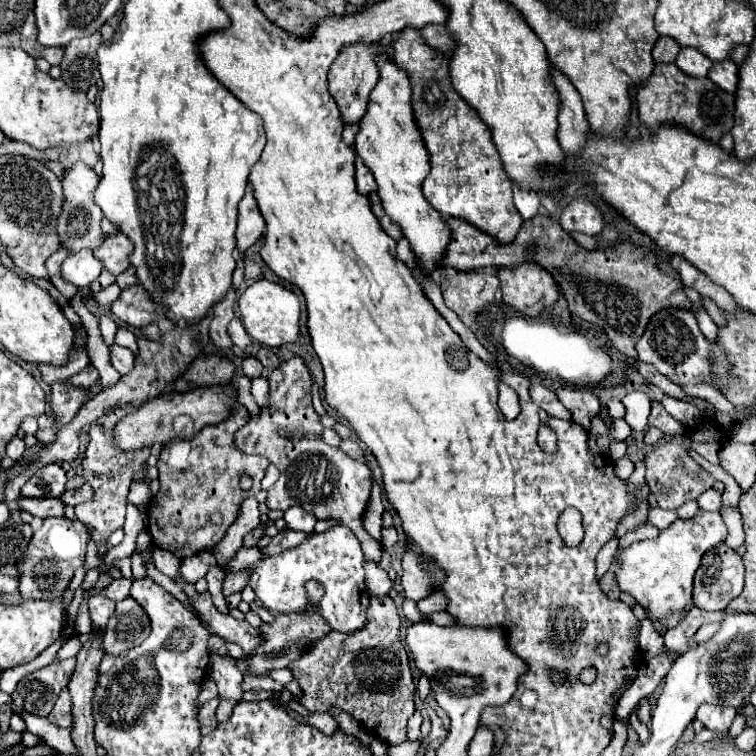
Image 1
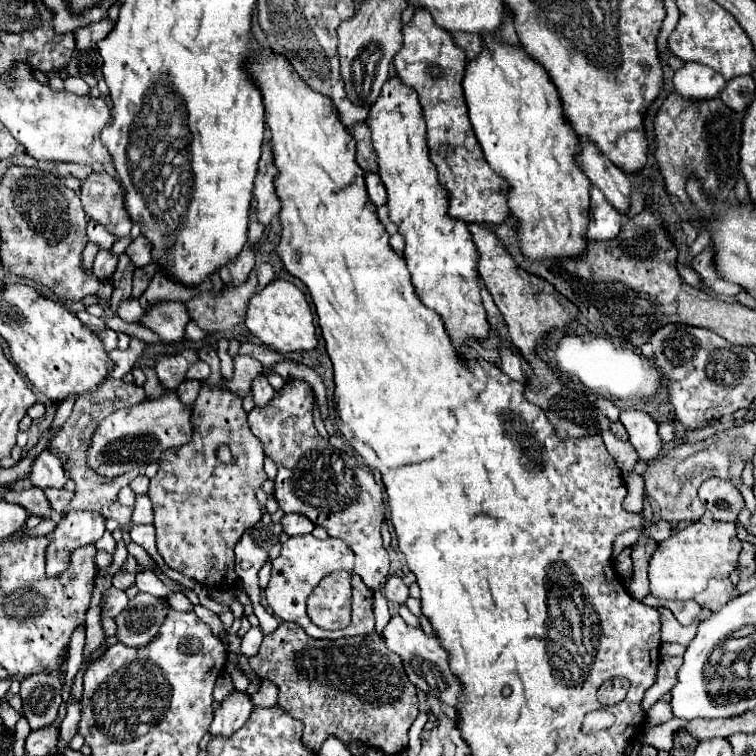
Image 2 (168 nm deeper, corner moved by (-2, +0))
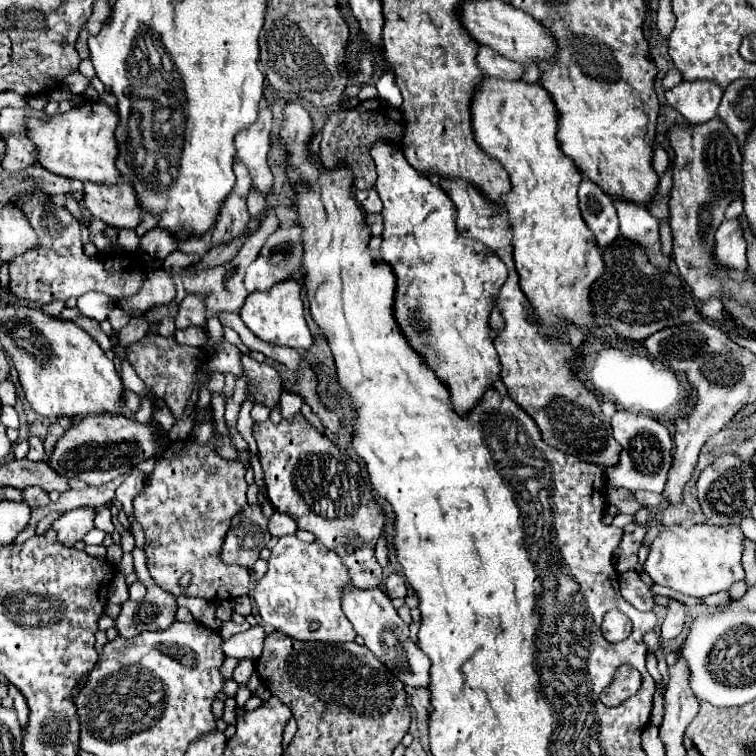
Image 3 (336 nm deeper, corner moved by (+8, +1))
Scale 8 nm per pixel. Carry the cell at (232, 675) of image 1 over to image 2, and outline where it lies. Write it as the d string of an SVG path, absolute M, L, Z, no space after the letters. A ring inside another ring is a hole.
M234 691L228 699L222 701L222 707L216 709L214 721L210 725L210 735L212 737L232 737L250 717L252 711L252 701L246 693Z

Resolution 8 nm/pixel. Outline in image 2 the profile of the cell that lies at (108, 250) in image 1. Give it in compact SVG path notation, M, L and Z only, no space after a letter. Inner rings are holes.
M144 235L136 237L132 241L132 245L128 247L126 255L130 257L130 261L136 265L136 267L144 267L144 265L150 265L154 259L152 259L152 247L148 243L148 239Z

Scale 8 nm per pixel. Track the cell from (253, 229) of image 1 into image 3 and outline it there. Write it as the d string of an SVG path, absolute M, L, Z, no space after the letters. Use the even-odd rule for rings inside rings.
M264 110L258 114L258 120L248 130L242 130L236 136L238 160L242 160L252 176L252 184L258 192L268 194L274 184L274 176L268 166L270 150L270 130L272 130L272 112Z

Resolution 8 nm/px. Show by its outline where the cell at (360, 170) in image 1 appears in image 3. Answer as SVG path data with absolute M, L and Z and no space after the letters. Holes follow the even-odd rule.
M366 188L366 190L356 192L356 200L364 206L364 210L366 210L368 214L372 214L372 212L380 212L380 210L382 210L380 196L378 196L378 192L376 192L374 188Z

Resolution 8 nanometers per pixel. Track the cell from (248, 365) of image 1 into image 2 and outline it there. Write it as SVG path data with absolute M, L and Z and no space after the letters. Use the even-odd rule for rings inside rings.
M262 375L262 377L256 377L252 387L254 387L254 403L256 403L258 409L266 407L266 405L274 399L274 389L272 389L272 385L266 381L264 375Z

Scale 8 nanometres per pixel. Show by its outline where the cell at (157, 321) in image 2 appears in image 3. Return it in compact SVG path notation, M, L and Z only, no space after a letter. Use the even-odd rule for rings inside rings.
M188 294L180 304L178 304L178 314L174 318L176 328L188 328L188 326L202 326L206 322L204 314L204 300L198 294Z

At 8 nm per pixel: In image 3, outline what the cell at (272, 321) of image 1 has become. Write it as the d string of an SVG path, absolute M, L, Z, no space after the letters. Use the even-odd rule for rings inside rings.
M284 280L274 284L268 292L252 292L240 310L242 322L264 342L276 346L290 346L294 350L308 350L312 336L304 320L304 304L300 300L300 284L296 280Z

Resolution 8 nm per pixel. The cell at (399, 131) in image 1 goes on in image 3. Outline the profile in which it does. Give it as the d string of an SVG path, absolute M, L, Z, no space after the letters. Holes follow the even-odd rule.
M378 140L372 146L370 156L378 172L376 190L380 194L380 200L384 202L382 208L384 242L378 260L388 262L396 274L396 298L394 298L396 322L404 332L404 336L408 338L410 346L426 358L428 366L448 386L452 394L454 410L458 414L466 414L468 410L472 410L472 406L476 406L484 390L492 388L494 380L500 376L500 360L492 344L488 314L494 308L494 296L498 288L504 284L508 270L490 248L458 234L454 224L456 206L452 204L450 196L438 184L432 184L426 176L416 172L406 162L396 142Z

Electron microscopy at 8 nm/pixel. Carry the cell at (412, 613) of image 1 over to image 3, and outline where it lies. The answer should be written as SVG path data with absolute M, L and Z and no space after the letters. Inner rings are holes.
M390 574L384 582L384 588L390 598L404 598L406 596L406 580L400 574Z

